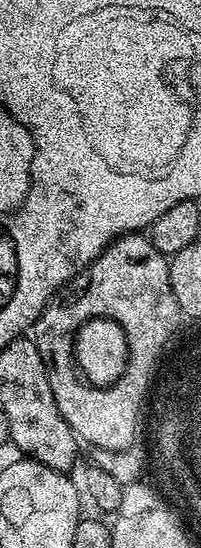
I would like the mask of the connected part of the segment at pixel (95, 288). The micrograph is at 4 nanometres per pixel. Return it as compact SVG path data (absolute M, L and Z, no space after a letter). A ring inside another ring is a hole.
M122 237L106 246L102 255L94 259L84 272L69 281L48 306L41 311L34 326L34 340L42 355L42 363L50 379L50 391L54 391L54 403L62 411L62 419L70 423L77 438L85 446L96 445L97 450L133 448L136 424L140 421L140 404L149 396L152 368L161 360L162 353L156 350L156 323L148 317L148 301L142 301L142 259L130 259L130 249L122 247ZM106 315L122 319L128 329L132 345L132 365L126 367L126 379L116 389L110 391L88 391L72 381L70 371L66 371L66 343L68 339L80 339L82 331L100 321Z

